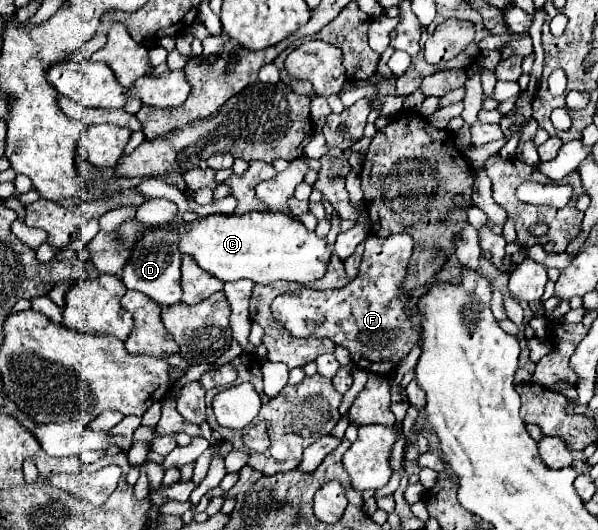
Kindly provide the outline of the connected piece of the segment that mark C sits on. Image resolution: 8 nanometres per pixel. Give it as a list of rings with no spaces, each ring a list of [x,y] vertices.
[[[280,211],[246,213],[246,215],[210,215],[196,223],[180,223],[180,251],[196,259],[196,263],[220,281],[250,279],[258,285],[274,281],[312,283],[324,277],[330,263],[326,239],[308,231],[298,219]]]

